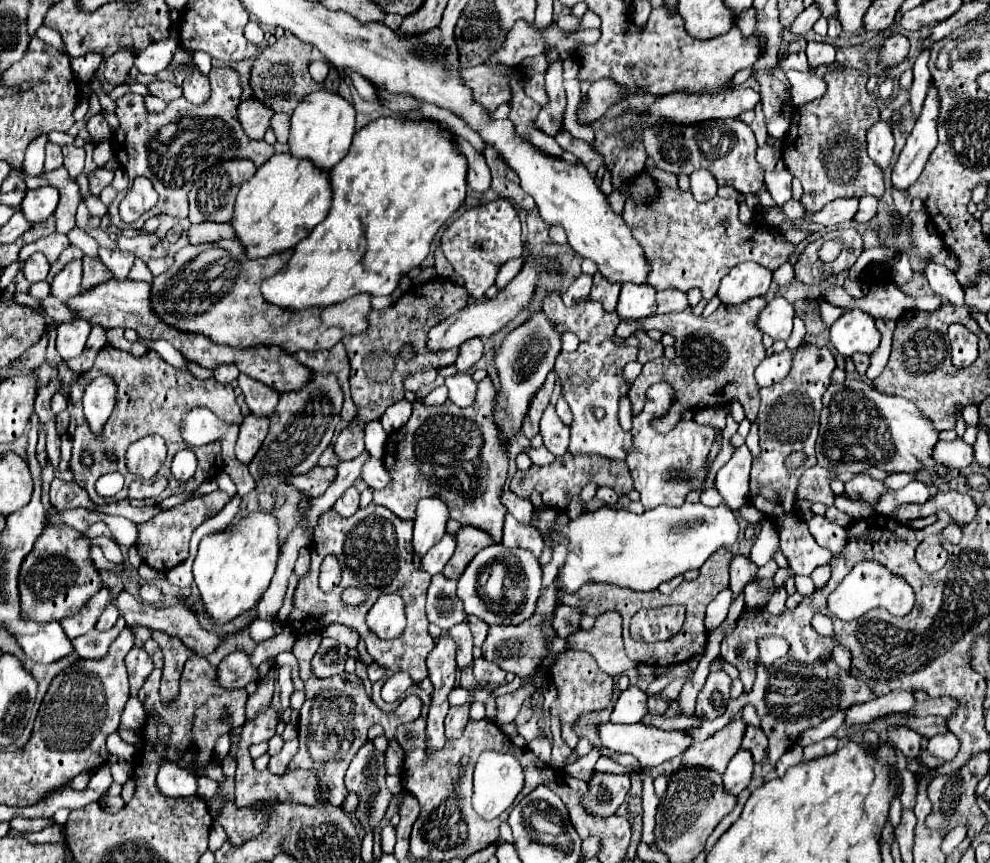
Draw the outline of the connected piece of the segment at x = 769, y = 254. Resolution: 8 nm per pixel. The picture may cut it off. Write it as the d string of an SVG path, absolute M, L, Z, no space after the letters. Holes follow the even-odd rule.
M666 185L658 187L658 197L654 199L654 203L638 203L632 197L628 197L622 217L632 229L634 239L644 247L644 253L652 267L648 283L654 285L656 291L682 291L682 285L686 289L698 287L706 301L710 301L716 295L720 279L734 265L742 261L756 261L766 269L774 271L782 263L786 263L796 249L796 245L788 243L780 229L770 223L740 223L736 199L714 197L708 203L696 203L690 191L670 189ZM722 217L726 217L730 223L718 223Z

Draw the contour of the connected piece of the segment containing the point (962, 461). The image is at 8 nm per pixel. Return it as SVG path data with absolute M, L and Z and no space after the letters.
M956 439L956 441L938 441L936 447L934 447L934 455L936 459L948 463L948 465L954 465L956 469L964 469L972 463L974 459L974 447L964 443L962 439Z

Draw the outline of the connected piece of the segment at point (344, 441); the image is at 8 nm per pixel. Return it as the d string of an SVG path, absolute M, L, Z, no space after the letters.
M360 423L356 427L344 429L338 435L334 443L334 453L340 455L340 461L350 461L364 451L364 427L366 423Z

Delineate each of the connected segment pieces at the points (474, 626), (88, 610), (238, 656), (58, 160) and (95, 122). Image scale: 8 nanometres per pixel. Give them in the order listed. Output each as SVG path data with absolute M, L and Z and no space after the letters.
M474 615L466 621L470 623L470 631L472 631L472 637L474 637L474 647L482 647L484 639L486 639L486 633L488 633L488 625L484 621L476 619Z
M100 589L96 593L96 597L90 597L88 605L82 605L82 609L76 615L62 619L60 625L68 633L68 637L74 639L74 637L80 637L80 635L92 631L94 629L94 621L100 617L102 607L106 607L108 599L110 599L110 591Z
M236 651L220 661L220 665L216 667L216 679L220 687L242 689L248 683L258 679L258 671L250 665L250 659L246 653Z
M48 143L46 145L46 165L44 165L44 169L52 171L60 165L62 165L62 147L56 145L56 143Z
M98 113L98 115L94 115L94 117L90 117L90 121L88 121L86 129L88 129L88 133L90 133L90 137L92 137L92 143L94 143L94 145L98 145L98 143L102 143L104 141L109 141L112 138L110 127L108 127L106 119L104 119L100 113Z

